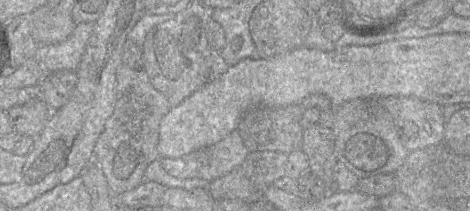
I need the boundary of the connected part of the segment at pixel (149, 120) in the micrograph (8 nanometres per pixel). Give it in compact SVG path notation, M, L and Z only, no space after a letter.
M121 64L116 71L115 106L111 117L106 121L93 150L93 162L99 165L113 195L121 195L137 187L144 181L147 166L159 159L157 150L159 126L162 118L171 110L167 98L151 84L145 69L131 69Z

